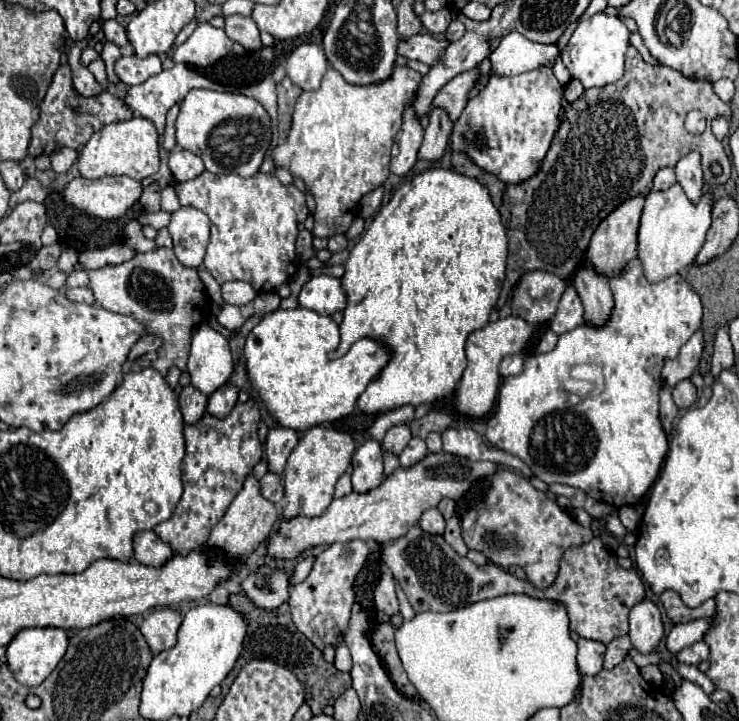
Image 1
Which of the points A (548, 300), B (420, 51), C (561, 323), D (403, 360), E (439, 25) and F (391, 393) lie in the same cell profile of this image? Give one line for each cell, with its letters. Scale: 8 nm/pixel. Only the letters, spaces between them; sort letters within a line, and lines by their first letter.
A
B
C
D F
E

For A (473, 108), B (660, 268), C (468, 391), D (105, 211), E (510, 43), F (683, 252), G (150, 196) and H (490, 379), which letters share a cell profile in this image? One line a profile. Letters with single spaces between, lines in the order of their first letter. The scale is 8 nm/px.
A
B F
C H
D
E
G

